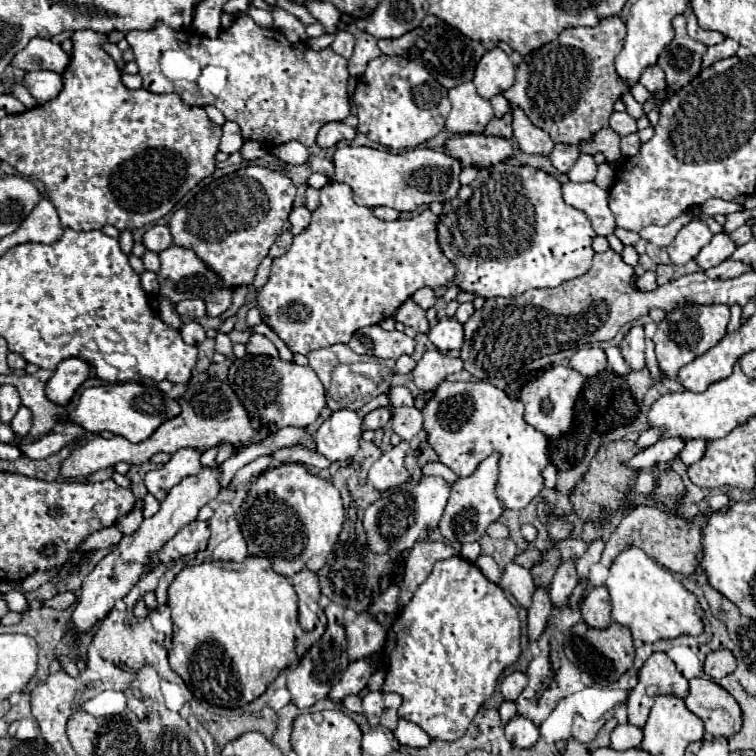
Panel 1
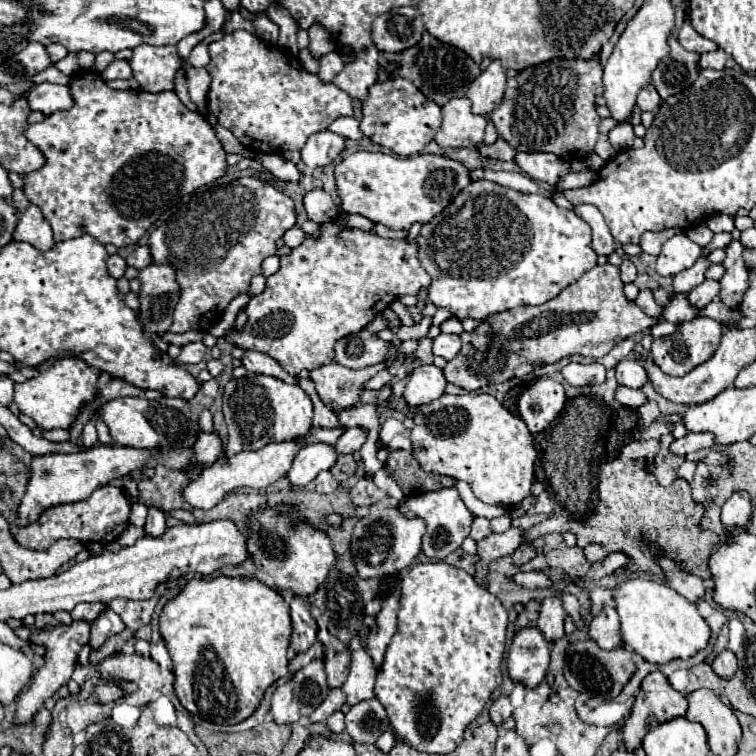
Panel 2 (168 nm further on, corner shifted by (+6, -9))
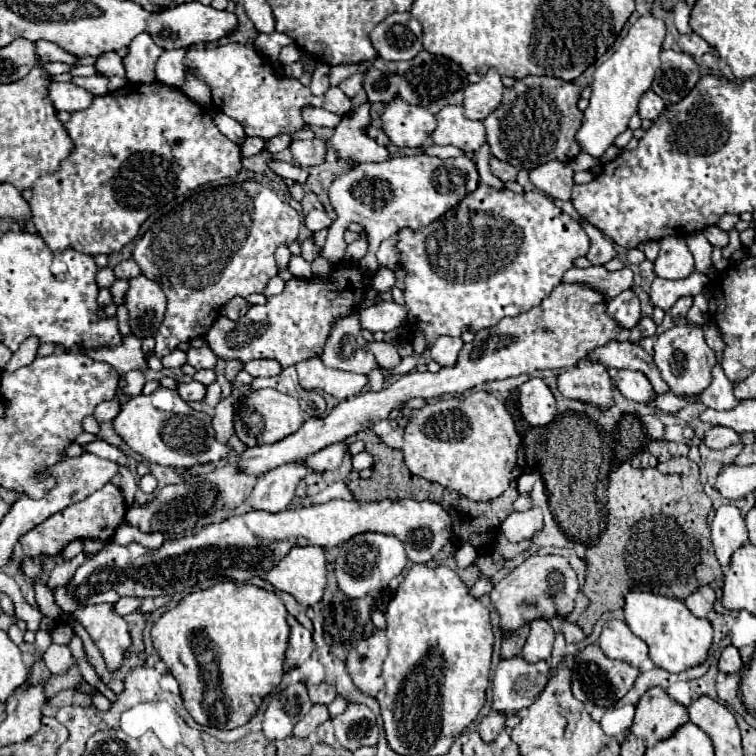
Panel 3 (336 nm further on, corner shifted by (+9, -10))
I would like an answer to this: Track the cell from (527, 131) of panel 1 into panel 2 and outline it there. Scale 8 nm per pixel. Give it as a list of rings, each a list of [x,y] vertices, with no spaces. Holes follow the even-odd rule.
[[[518,152],[516,164],[526,172],[530,178],[546,184],[558,184],[562,174],[570,172],[570,162],[554,156],[554,154],[540,154],[540,152]]]

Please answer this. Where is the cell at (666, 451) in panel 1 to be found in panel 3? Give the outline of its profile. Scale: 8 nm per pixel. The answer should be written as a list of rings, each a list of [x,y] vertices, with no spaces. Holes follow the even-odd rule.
[[[711,427],[703,437],[703,445],[707,445],[709,449],[725,449],[735,443],[739,443],[739,435],[735,435],[735,431],[727,427]]]

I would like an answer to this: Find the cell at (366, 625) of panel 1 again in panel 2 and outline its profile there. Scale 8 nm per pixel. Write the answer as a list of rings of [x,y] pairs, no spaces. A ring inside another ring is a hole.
[[[350,650],[340,652],[336,656],[326,656],[324,668],[326,668],[326,678],[328,678],[328,688],[342,688],[350,670]]]

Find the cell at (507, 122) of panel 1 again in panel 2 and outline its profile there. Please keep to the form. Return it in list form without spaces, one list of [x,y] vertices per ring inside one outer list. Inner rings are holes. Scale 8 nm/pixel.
[[[496,140],[494,144],[490,144],[490,146],[478,146],[480,148],[480,152],[482,152],[482,156],[486,156],[486,158],[494,158],[494,160],[502,160],[502,162],[510,162],[510,160],[514,160],[514,150],[512,150],[512,146],[506,142],[506,140]]]

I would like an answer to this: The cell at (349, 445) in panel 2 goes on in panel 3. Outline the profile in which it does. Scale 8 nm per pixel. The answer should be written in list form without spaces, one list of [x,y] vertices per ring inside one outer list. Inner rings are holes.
[[[339,441],[339,443],[333,443],[329,447],[325,447],[323,451],[311,455],[305,459],[307,467],[311,467],[313,471],[333,471],[341,465],[343,457],[349,453],[349,447],[345,441]]]

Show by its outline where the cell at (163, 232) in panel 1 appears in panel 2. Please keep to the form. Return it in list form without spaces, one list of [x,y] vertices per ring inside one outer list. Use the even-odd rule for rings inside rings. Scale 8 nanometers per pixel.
[[[138,246],[138,248],[126,258],[126,264],[132,266],[132,268],[136,268],[136,270],[142,270],[142,268],[150,266],[150,264],[152,264],[152,258],[150,258],[148,246]]]

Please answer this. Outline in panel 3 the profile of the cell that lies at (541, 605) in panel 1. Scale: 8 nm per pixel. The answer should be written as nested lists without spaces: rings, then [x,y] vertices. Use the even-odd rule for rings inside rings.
[[[521,657],[501,659],[493,675],[493,709],[505,715],[529,707],[543,691],[549,679],[545,661],[529,663]]]

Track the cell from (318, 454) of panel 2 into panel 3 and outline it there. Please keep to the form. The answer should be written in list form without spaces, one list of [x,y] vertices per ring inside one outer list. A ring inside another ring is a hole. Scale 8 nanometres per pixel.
[[[291,461],[267,471],[249,497],[251,507],[269,513],[279,513],[287,509],[291,499],[295,497],[299,481],[303,481],[309,471],[311,469],[305,465],[305,461]]]

